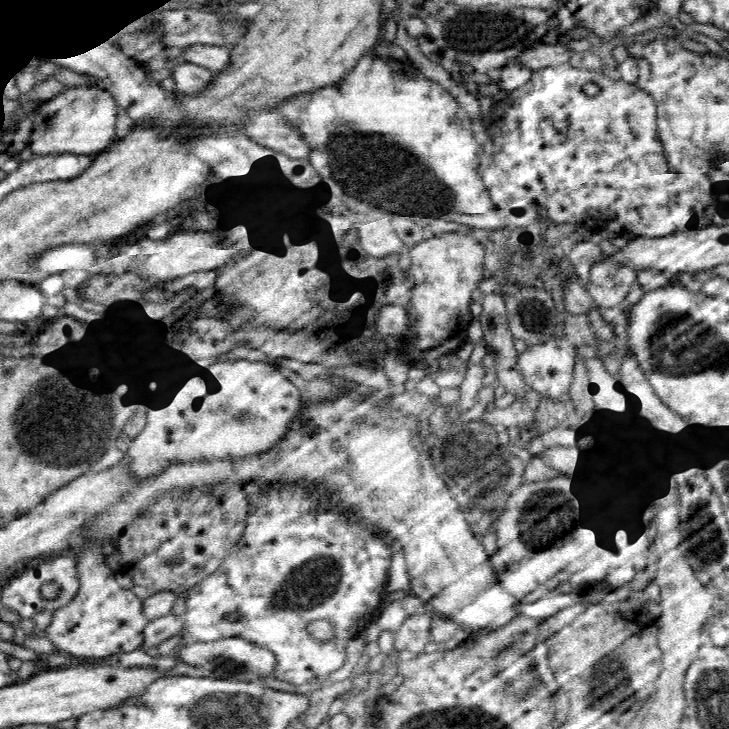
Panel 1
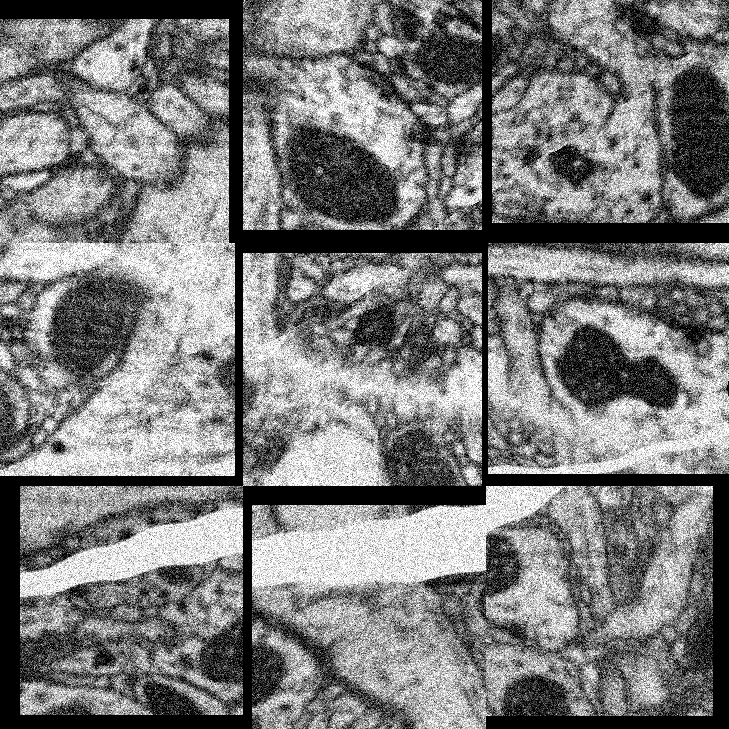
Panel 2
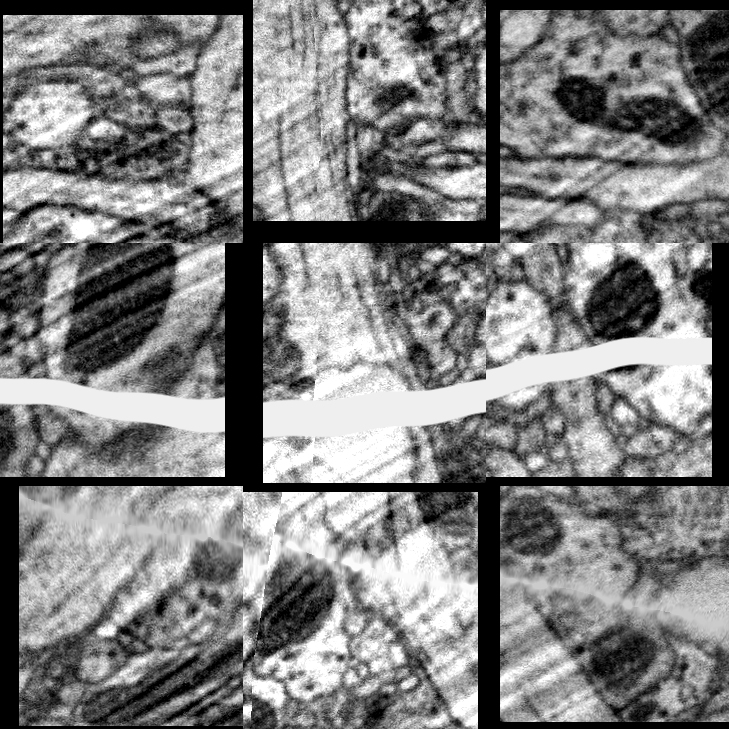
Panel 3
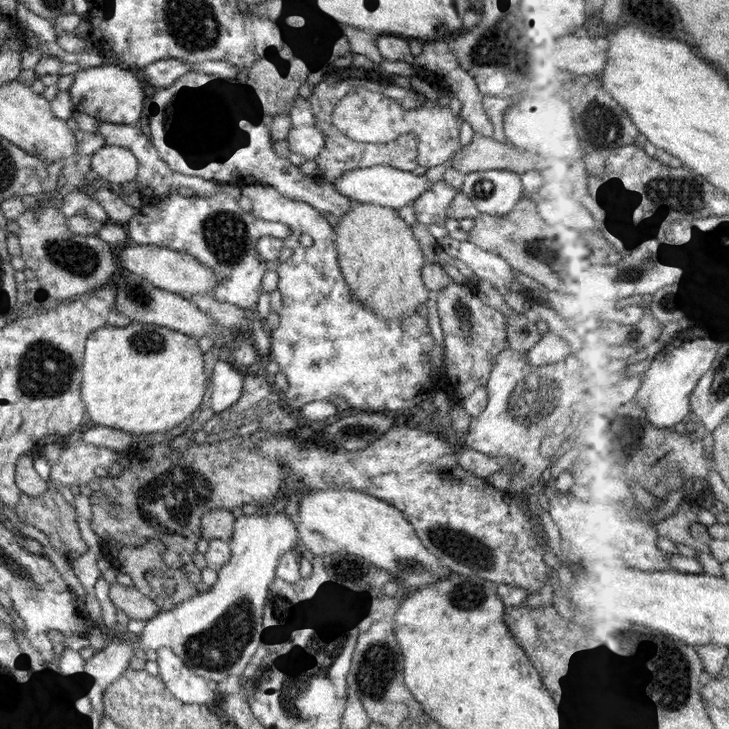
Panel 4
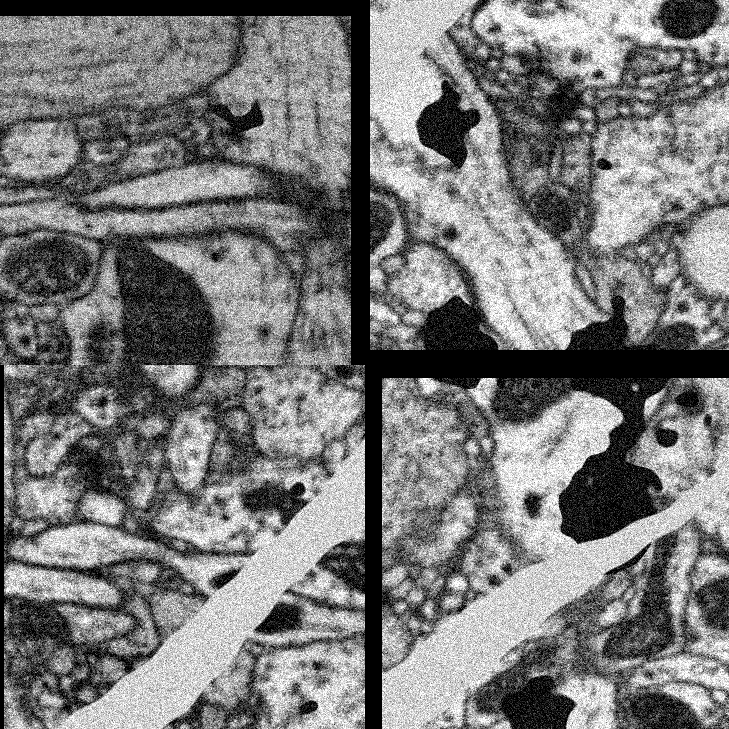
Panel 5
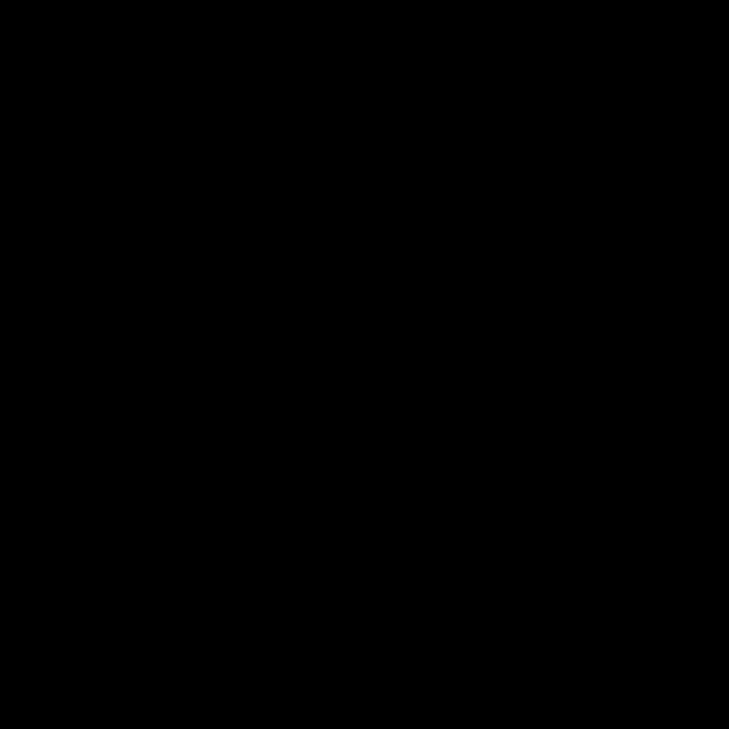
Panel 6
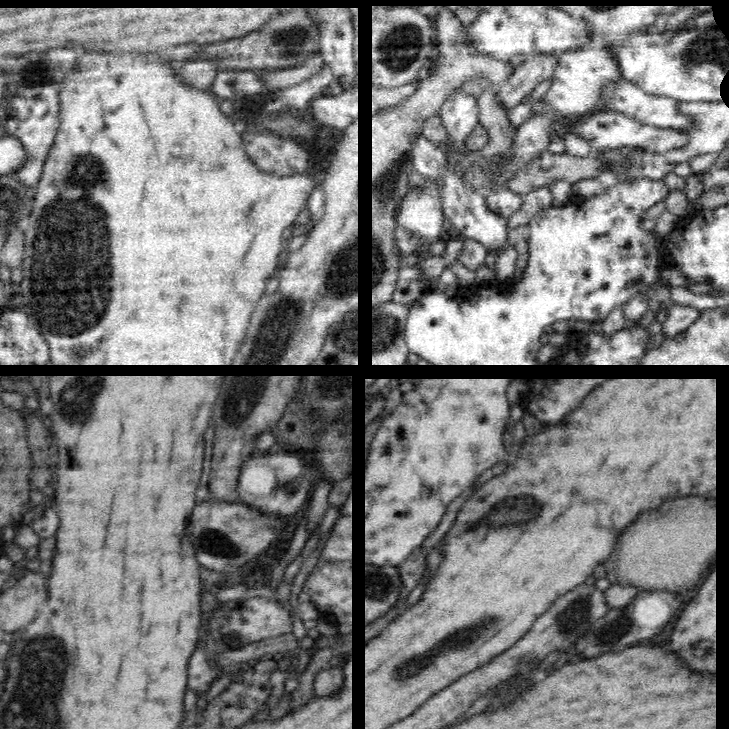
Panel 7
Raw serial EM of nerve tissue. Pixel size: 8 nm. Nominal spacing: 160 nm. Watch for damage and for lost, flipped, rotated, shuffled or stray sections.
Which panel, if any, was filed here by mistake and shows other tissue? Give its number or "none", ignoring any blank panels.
4

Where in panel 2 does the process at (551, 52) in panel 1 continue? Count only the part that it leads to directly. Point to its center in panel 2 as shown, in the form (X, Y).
(464, 108)

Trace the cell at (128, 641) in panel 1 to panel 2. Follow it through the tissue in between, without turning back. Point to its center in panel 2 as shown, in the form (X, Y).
(48, 613)

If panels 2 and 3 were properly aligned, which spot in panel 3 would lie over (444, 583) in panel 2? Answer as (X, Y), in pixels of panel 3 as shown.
(436, 525)

